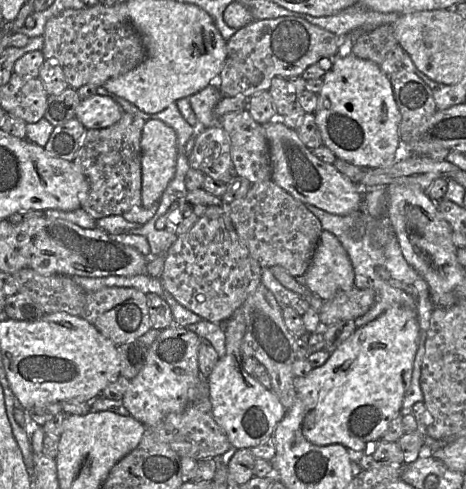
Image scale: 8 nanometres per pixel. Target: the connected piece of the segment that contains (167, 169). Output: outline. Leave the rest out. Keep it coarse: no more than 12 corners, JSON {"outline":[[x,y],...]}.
{"outline":[[145,121],[141,136],[143,207],[160,201],[178,156],[174,129]]}

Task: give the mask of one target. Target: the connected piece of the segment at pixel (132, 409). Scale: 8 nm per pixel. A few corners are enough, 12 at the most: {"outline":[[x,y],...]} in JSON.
{"outline":[[171,325],[122,397],[153,426],[182,411],[198,378],[200,337]]}

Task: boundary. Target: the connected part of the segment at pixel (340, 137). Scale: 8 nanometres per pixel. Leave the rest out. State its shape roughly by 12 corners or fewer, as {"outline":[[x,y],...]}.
{"outline":[[333,57],[314,112],[337,158],[391,167],[401,115],[372,61]]}

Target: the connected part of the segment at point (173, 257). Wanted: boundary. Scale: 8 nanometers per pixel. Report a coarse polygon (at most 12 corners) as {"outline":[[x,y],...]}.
{"outline":[[228,205],[165,256],[174,299],[224,324],[261,284]]}

